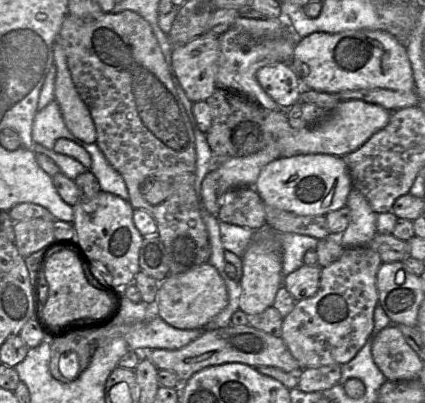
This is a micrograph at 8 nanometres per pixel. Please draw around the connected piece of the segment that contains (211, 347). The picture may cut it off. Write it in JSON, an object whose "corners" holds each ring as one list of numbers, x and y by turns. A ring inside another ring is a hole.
{"corners":[[250,325,210,330,176,350,151,349,143,351,142,357,150,360,158,369,173,371,185,386,196,372,224,363,243,363,252,367,272,366,285,372,299,373,302,368,287,348,282,337,276,337]]}

